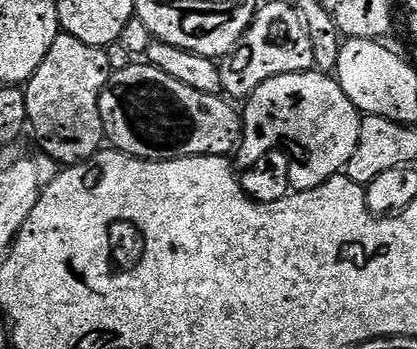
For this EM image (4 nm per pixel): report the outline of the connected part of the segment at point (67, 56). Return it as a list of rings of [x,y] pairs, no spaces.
[[[60,34],[53,46],[49,46],[45,62],[37,66],[25,85],[27,124],[56,165],[81,164],[104,147],[99,99],[113,71],[107,54],[107,48],[89,46],[89,42],[81,42],[81,38]]]

